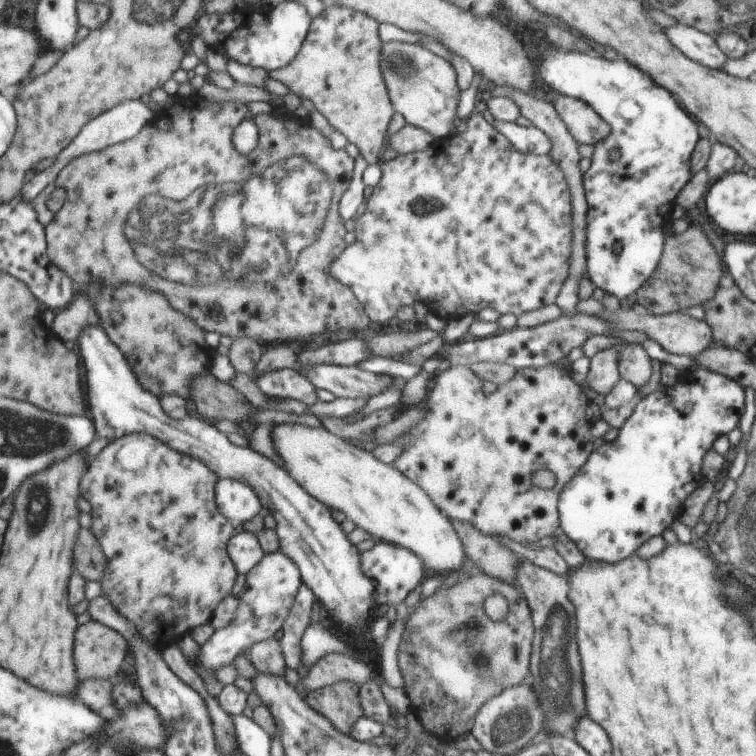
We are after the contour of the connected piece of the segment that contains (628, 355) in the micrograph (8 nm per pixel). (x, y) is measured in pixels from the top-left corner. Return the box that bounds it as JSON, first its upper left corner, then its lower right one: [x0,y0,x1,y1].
[617,342,651,388]

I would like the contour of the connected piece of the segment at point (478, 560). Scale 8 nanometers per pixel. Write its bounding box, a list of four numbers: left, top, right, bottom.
[453,520,518,584]

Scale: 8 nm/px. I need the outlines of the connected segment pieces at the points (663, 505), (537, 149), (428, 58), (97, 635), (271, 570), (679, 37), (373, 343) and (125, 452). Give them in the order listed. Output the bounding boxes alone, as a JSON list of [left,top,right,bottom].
[[558,367,743,564],[492,120,551,155],[381,39,460,143],[76,618,130,681],[201,550,299,671],[665,23,728,69],[366,325,439,359],[81,433,241,652]]

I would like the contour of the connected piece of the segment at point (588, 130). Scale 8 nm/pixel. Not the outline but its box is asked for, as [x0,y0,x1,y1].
[546,93,612,145]

